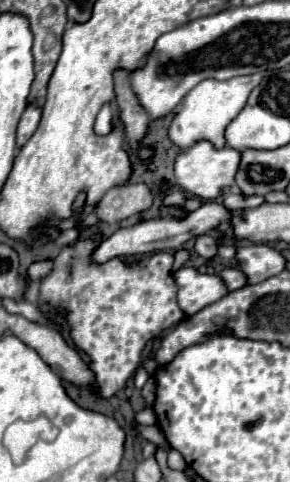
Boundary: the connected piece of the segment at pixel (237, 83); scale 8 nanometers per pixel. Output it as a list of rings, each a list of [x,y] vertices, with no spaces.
[[[269,70],[249,74],[249,76],[235,76],[229,80],[203,80],[201,84],[197,84],[183,100],[181,110],[175,114],[171,126],[169,126],[169,138],[173,140],[173,144],[177,144],[179,148],[187,148],[193,146],[199,140],[209,140],[215,148],[223,148],[225,146],[225,126],[239,114],[239,110],[243,110],[251,90],[260,84],[264,78],[271,76]]]

